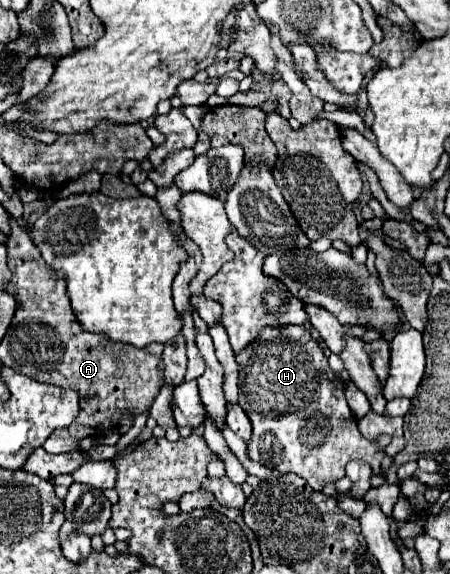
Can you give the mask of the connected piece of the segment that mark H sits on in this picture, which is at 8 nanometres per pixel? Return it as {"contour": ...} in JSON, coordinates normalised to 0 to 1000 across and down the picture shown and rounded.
{"contour":[[[638,566],[629,573],[589,570],[571,594],[562,594],[544,611],[527,615],[531,636],[531,706],[544,713],[562,740],[562,761],[549,779],[553,796],[598,817],[624,824],[669,828],[700,855],[713,855],[727,841],[740,841],[767,828],[767,810],[784,800],[807,800],[829,814],[829,824],[847,821],[847,803],[856,786],[833,772],[802,761],[793,730],[771,706],[767,671],[740,650],[727,632],[718,608],[696,594],[678,570]]]}

